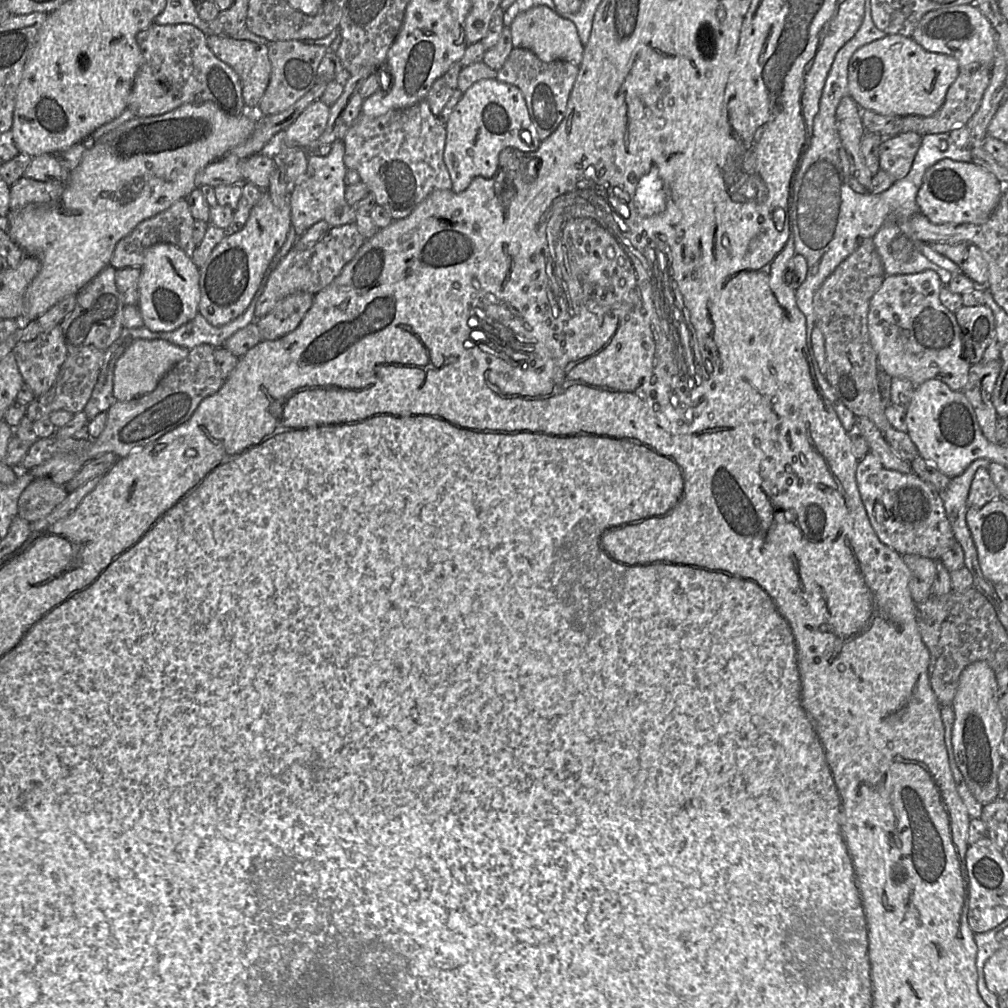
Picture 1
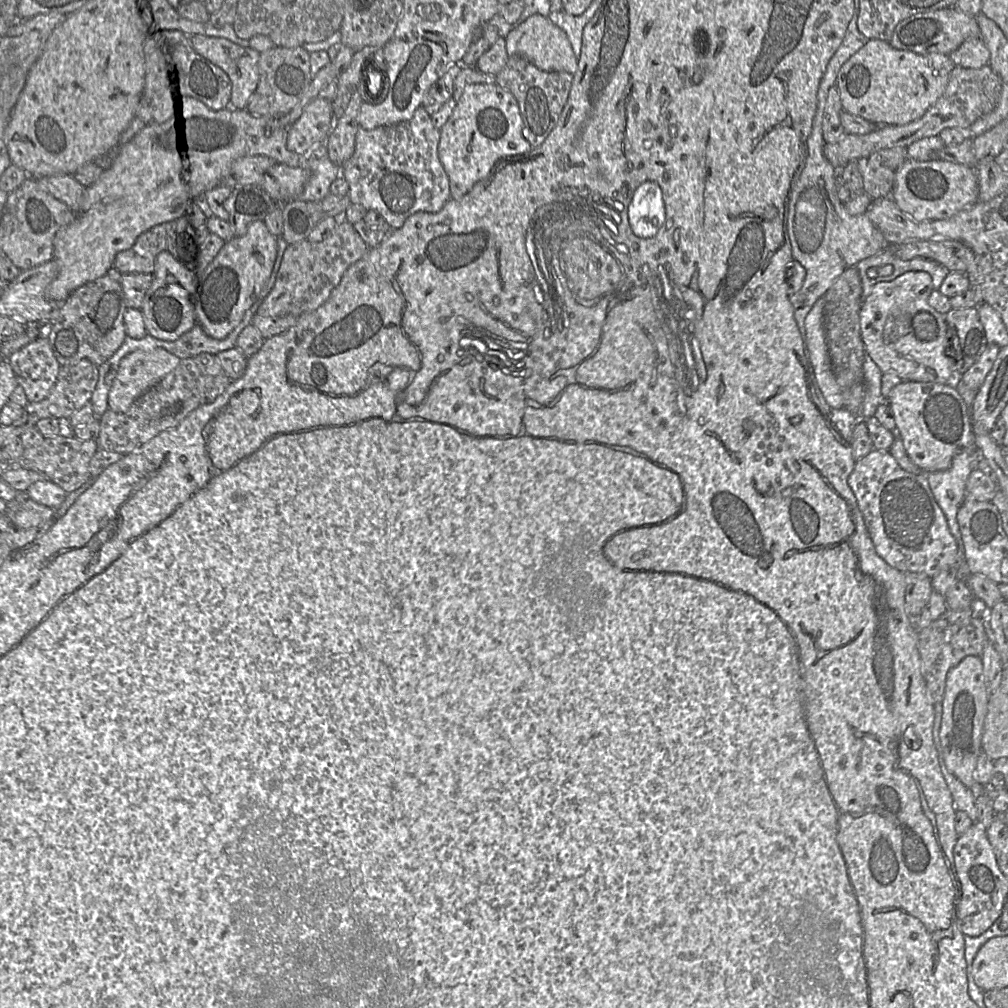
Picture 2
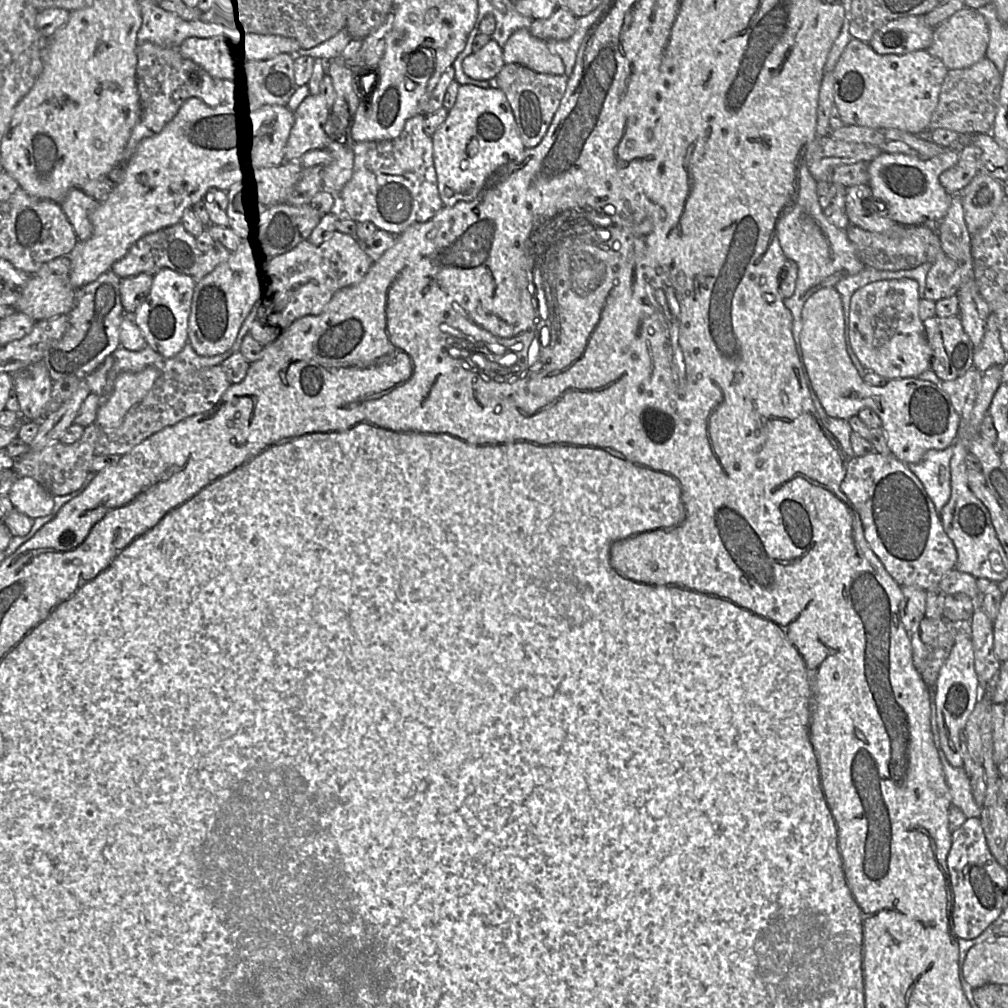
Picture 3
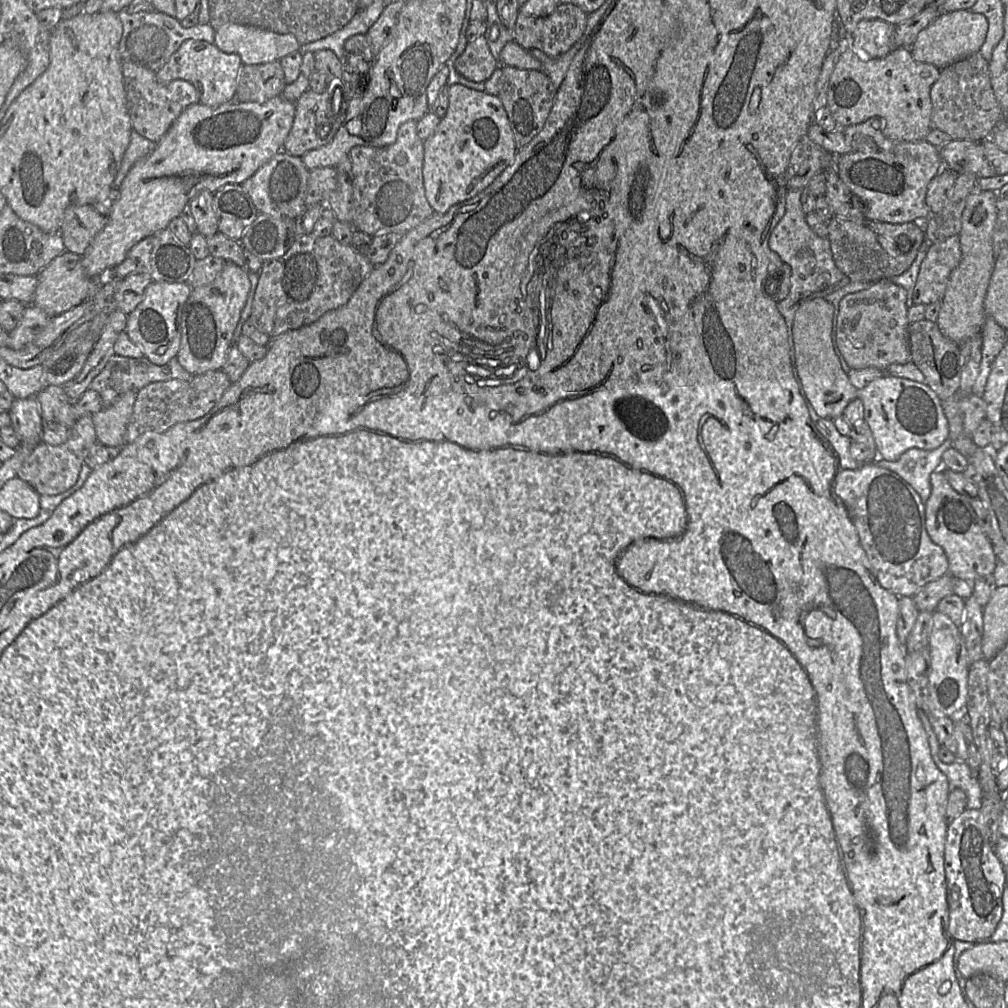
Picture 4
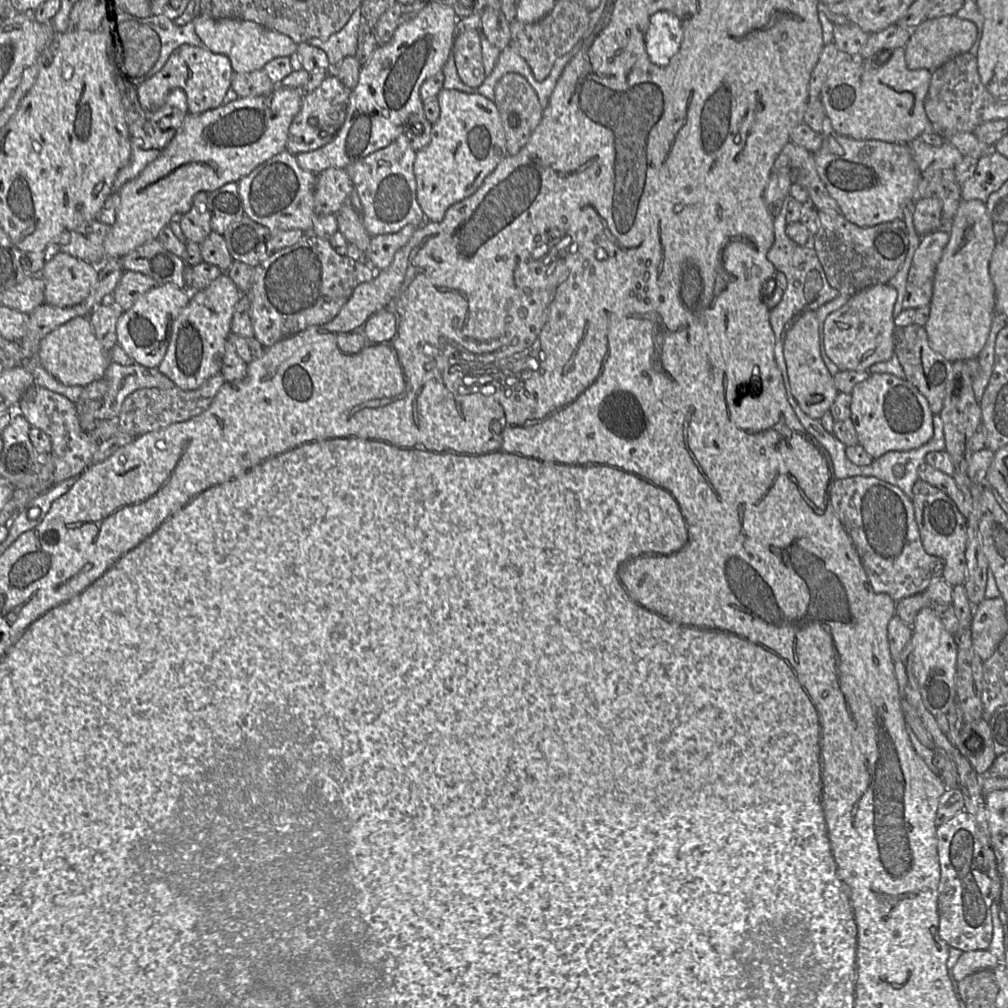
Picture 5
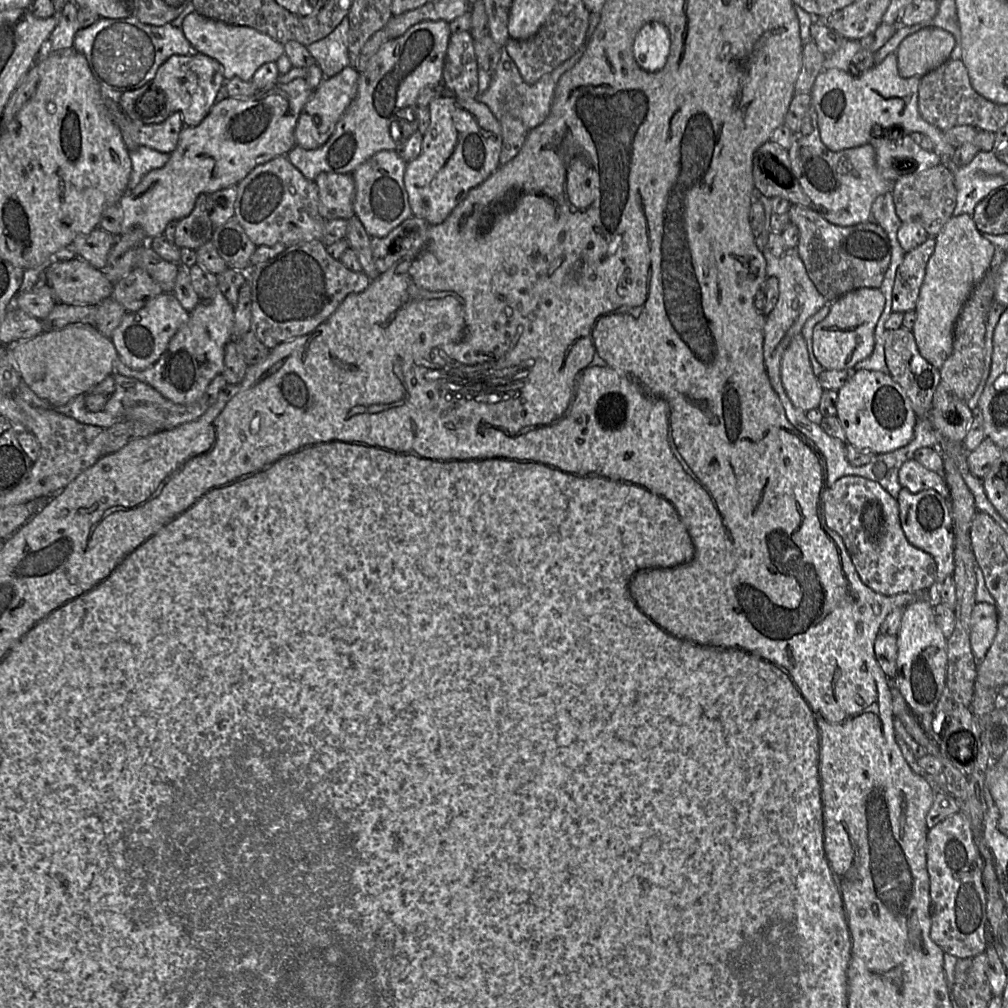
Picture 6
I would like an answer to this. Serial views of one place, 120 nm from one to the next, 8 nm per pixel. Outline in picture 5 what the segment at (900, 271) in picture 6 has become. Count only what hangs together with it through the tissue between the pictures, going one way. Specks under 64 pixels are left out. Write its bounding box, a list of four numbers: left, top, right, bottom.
[902,231,949,309]

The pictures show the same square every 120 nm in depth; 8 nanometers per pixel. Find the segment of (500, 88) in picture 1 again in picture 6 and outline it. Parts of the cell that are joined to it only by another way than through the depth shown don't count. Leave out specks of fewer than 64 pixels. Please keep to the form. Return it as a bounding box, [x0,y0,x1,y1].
[404,96,502,225]

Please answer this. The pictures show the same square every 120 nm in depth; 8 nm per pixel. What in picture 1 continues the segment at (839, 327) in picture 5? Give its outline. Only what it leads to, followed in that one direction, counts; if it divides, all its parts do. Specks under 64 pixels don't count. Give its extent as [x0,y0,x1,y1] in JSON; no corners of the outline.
[868,270,971,391]

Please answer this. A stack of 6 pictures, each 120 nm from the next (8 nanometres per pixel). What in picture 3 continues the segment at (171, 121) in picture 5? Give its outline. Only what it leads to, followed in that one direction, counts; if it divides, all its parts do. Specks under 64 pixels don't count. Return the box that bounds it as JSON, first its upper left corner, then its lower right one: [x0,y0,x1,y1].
[136,42,223,134]

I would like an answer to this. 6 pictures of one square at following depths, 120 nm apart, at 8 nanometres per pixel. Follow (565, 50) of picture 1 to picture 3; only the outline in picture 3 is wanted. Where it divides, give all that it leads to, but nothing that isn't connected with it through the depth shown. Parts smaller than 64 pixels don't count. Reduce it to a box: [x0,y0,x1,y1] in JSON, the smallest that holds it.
[503,28,564,75]

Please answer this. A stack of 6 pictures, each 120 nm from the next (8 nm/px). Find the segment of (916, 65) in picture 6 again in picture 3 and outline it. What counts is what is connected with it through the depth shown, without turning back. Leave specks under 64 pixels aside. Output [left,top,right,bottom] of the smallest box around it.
[927,8,990,70]

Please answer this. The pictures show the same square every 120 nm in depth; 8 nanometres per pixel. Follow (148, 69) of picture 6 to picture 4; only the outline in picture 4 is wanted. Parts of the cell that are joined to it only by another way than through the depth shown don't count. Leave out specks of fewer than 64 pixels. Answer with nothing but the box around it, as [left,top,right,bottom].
[118,11,216,72]

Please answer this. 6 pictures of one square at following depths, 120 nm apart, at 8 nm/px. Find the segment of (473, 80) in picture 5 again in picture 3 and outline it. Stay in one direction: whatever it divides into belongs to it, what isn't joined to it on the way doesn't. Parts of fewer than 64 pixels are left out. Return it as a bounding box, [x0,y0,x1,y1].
[462,39,504,80]

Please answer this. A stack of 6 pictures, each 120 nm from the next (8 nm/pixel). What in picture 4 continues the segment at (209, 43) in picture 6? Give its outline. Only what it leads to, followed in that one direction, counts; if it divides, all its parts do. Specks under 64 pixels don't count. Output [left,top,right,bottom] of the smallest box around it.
[214,24,300,65]

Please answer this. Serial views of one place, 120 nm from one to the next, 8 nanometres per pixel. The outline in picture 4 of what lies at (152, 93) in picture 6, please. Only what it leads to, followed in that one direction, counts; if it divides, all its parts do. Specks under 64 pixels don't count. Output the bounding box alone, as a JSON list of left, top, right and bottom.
[156,39,242,107]

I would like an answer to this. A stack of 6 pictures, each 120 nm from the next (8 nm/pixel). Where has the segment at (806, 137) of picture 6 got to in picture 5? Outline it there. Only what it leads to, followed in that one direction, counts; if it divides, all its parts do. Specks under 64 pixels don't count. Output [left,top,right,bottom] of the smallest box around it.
[813,117,922,227]

